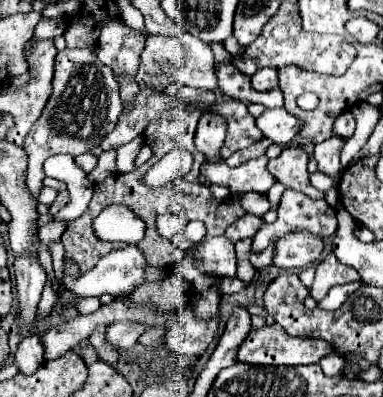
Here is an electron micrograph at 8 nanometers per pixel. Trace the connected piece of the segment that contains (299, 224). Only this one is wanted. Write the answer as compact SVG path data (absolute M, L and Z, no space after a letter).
M286 190L282 200L280 200L280 208L278 208L278 218L276 222L272 224L264 224L258 234L254 236L254 250L264 250L268 248L270 244L278 242L280 238L284 238L286 234L292 234L296 230L306 230L314 236L320 236L320 238L326 238L326 236L332 236L338 228L338 220L336 220L336 212L332 206L328 206L326 200L312 200L308 198L306 194L302 192L296 192L296 190Z

